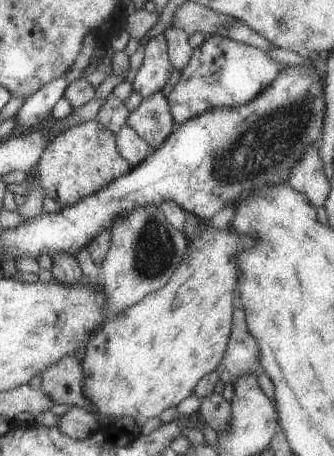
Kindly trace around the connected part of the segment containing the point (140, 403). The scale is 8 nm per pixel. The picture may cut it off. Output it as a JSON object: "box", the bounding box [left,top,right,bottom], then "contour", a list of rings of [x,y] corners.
{"box":[81,221,256,430],"contour":[[[210,221],[203,222],[206,224],[204,231],[189,241],[186,253],[168,283],[158,291],[148,293],[124,313],[110,316],[96,331],[90,331],[85,358],[81,363],[84,373],[82,388],[84,397],[90,404],[93,403],[93,411],[100,415],[100,422],[102,419],[105,422],[114,420],[118,416],[128,417],[137,420],[139,430],[147,419],[158,417],[169,407],[184,401],[193,393],[200,379],[221,364],[232,331],[234,287],[239,277],[232,255],[252,247],[256,239],[232,231],[229,225],[216,229]]]}

